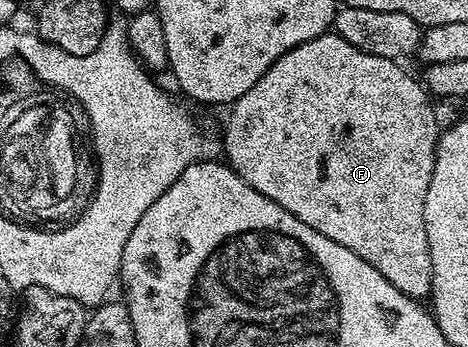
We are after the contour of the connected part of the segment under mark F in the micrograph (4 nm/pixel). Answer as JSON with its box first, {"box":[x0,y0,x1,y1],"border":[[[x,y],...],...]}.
{"box":[221,32,441,300],"border":[[[334,32],[317,36],[305,44],[297,44],[297,48],[278,58],[269,68],[269,72],[265,72],[265,76],[261,76],[261,80],[257,80],[257,84],[253,84],[253,88],[249,88],[249,92],[245,92],[245,96],[241,96],[230,107],[231,115],[227,118],[227,127],[224,128],[223,134],[221,133],[221,150],[225,155],[226,165],[235,170],[237,176],[241,176],[245,184],[249,184],[249,188],[257,188],[261,196],[269,196],[269,200],[273,200],[273,204],[281,204],[285,212],[293,212],[293,216],[297,216],[301,224],[309,224],[313,232],[321,232],[321,236],[361,256],[365,264],[373,264],[373,268],[377,268],[377,272],[381,272],[381,276],[385,276],[385,280],[389,280],[393,288],[405,292],[405,296],[423,300],[430,295],[433,280],[433,264],[425,220],[425,196],[429,196],[429,180],[433,180],[441,125],[439,126],[439,118],[435,115],[436,103],[432,95],[427,93],[416,75],[414,78],[409,71],[402,70],[399,66],[402,65],[394,58],[373,56],[369,52],[361,52],[361,48],[353,48],[349,40]]]}

